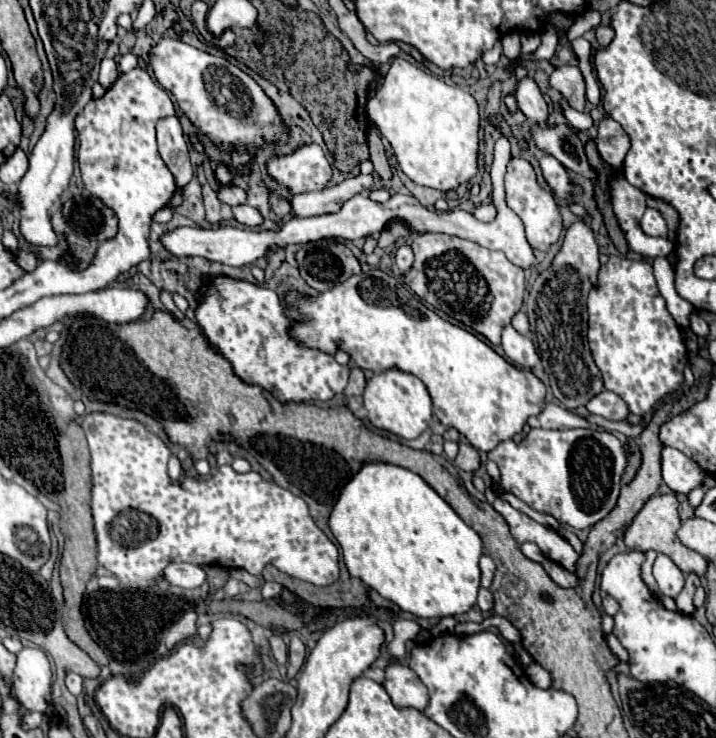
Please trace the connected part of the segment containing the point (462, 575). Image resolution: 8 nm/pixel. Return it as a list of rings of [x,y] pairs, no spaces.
[[[362,463],[358,473],[354,473],[340,491],[330,513],[330,529],[342,547],[350,575],[362,579],[402,611],[424,619],[454,617],[466,613],[476,603],[480,589],[478,559],[482,555],[482,539],[418,473],[392,463]]]

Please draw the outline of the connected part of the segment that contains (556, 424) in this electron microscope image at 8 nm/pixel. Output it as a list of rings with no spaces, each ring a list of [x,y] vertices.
[[[548,403],[542,409],[542,413],[538,417],[530,417],[528,423],[530,427],[542,427],[542,429],[578,429],[578,427],[590,429],[592,427],[592,423],[586,417],[554,403]]]

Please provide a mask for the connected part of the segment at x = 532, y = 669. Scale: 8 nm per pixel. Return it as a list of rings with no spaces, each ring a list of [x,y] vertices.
[[[532,663],[532,665],[526,669],[526,675],[528,675],[528,679],[530,679],[534,685],[538,685],[538,687],[542,687],[542,689],[548,689],[548,687],[550,687],[550,675],[548,675],[546,669],[542,669],[538,663]]]

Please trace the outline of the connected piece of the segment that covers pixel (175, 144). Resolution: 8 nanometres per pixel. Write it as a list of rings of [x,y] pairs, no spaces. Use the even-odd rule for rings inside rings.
[[[166,117],[156,125],[158,151],[172,171],[178,189],[186,187],[192,179],[192,163],[188,157],[188,143],[184,139],[180,121],[176,117]]]

